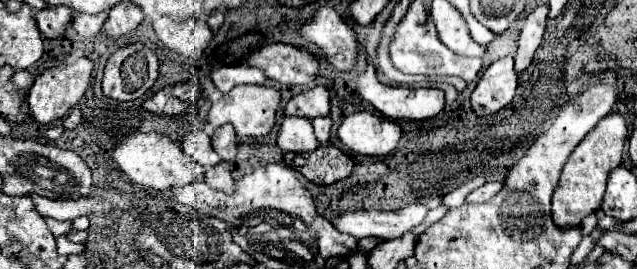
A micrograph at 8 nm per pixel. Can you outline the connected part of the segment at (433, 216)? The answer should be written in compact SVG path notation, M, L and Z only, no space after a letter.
M439 205L438 207L430 210L427 216L425 217L424 221L420 225L412 229L413 233L419 235L422 234L425 229L440 220L446 214L446 212L448 212L448 210L449 209L446 208L444 205Z

